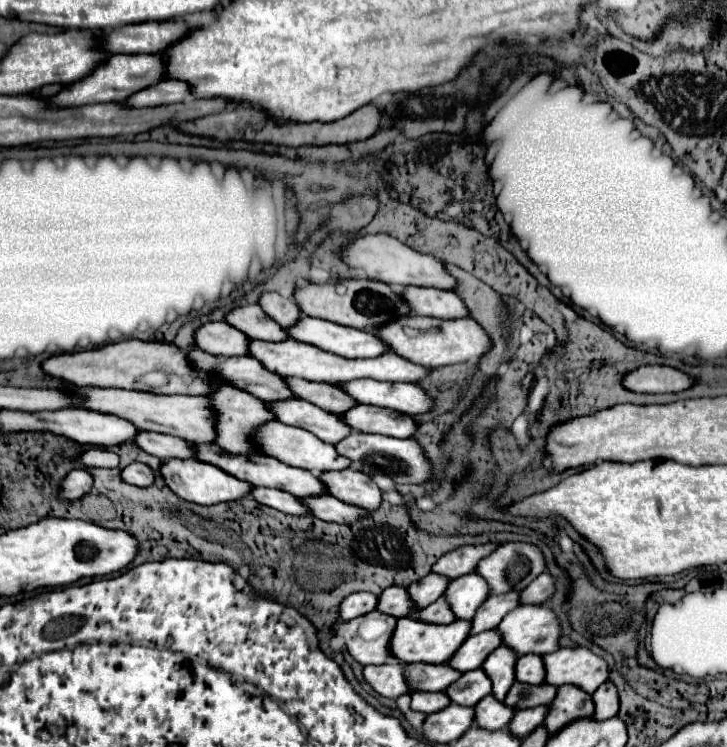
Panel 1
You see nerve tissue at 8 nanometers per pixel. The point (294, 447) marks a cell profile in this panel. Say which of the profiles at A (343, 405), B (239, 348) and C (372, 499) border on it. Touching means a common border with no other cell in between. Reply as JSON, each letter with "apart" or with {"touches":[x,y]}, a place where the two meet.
{"A":"apart","B":"apart","C":{"touches":[333,470]}}

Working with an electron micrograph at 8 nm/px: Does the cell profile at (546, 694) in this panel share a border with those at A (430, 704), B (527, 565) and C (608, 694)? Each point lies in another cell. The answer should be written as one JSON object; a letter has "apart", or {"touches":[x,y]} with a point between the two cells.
{"A":"apart","B":"apart","C":"apart"}

